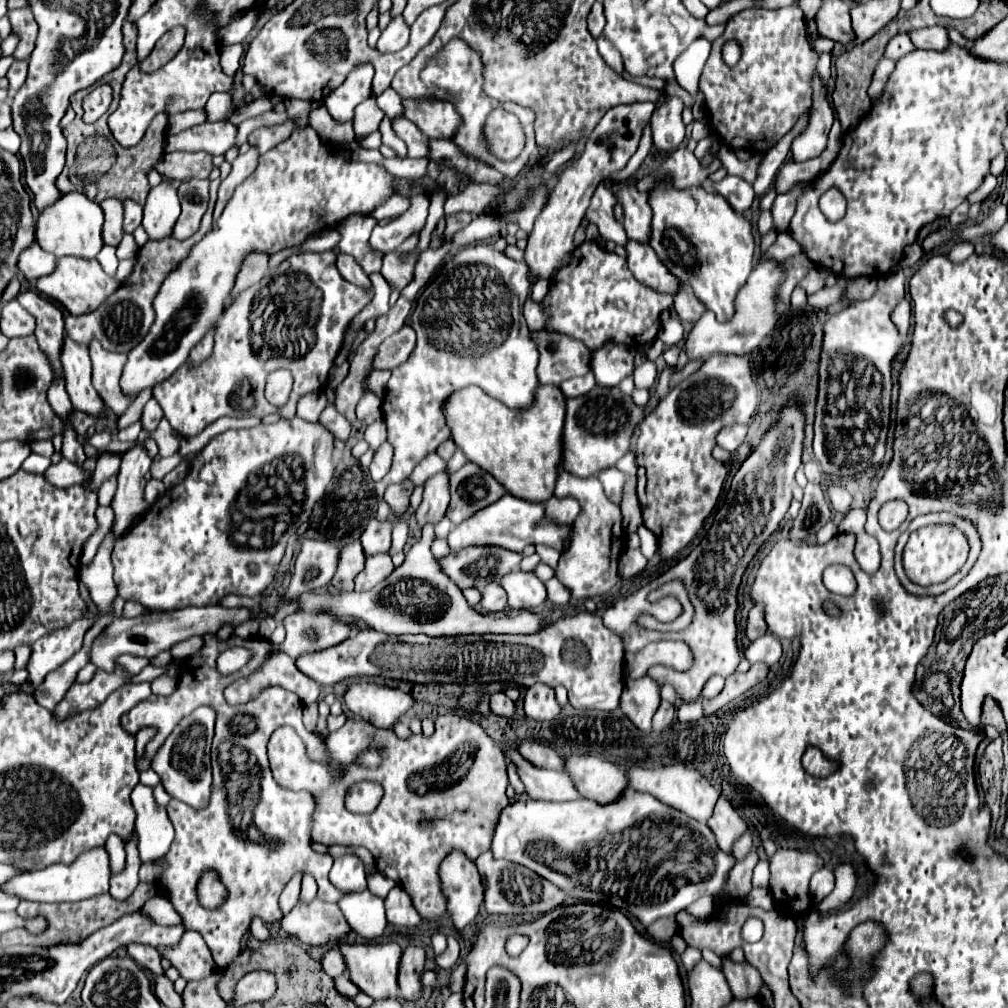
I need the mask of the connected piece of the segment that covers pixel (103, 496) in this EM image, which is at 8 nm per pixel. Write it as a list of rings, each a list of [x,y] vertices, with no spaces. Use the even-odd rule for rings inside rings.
[[[113,475],[113,477],[109,477],[109,479],[99,487],[99,491],[97,491],[99,505],[109,505],[111,499],[113,499],[113,495],[115,495],[115,489],[117,489],[117,477]]]

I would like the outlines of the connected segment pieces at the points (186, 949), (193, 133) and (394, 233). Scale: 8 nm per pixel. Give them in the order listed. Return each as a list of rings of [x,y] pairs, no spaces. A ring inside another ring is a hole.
[[[185,931],[185,935],[181,937],[181,941],[177,945],[169,945],[169,947],[161,945],[161,947],[157,947],[157,951],[161,953],[163,959],[175,961],[171,965],[187,981],[203,979],[217,969],[213,957],[211,957],[211,951],[207,949],[203,937],[199,933],[193,933],[193,931]]]
[[[229,120],[205,122],[179,135],[167,137],[163,145],[163,153],[205,151],[209,155],[223,155],[233,145],[235,135],[237,135],[237,129]]]
[[[416,194],[410,198],[409,209],[398,219],[387,225],[377,225],[371,233],[371,245],[379,251],[393,251],[405,239],[418,233],[426,223],[429,201],[424,200],[424,194]]]

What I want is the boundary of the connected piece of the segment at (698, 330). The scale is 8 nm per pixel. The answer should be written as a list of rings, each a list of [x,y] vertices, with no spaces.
[[[775,261],[755,263],[753,273],[749,275],[747,283],[735,297],[735,315],[727,323],[719,323],[711,311],[705,311],[701,319],[693,325],[685,339],[685,351],[689,359],[707,359],[713,353],[733,353],[733,355],[747,355],[759,347],[763,337],[773,329],[777,321],[777,301],[775,289],[783,281],[783,271],[777,267]]]

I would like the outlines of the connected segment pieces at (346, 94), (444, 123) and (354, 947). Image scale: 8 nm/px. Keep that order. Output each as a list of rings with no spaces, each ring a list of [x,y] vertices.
[[[361,63],[357,65],[347,79],[325,99],[325,107],[337,121],[353,119],[353,109],[371,97],[371,79],[373,79],[373,65]]]
[[[403,99],[403,105],[405,117],[413,121],[429,138],[450,140],[457,131],[461,117],[457,117],[457,111],[451,107],[451,103],[433,99]]]
[[[365,941],[365,943],[339,943],[337,949],[343,955],[343,961],[347,965],[349,979],[363,991],[365,995],[373,999],[385,999],[385,997],[397,997],[399,989],[395,985],[395,969],[399,967],[399,953],[401,947],[395,941]]]

